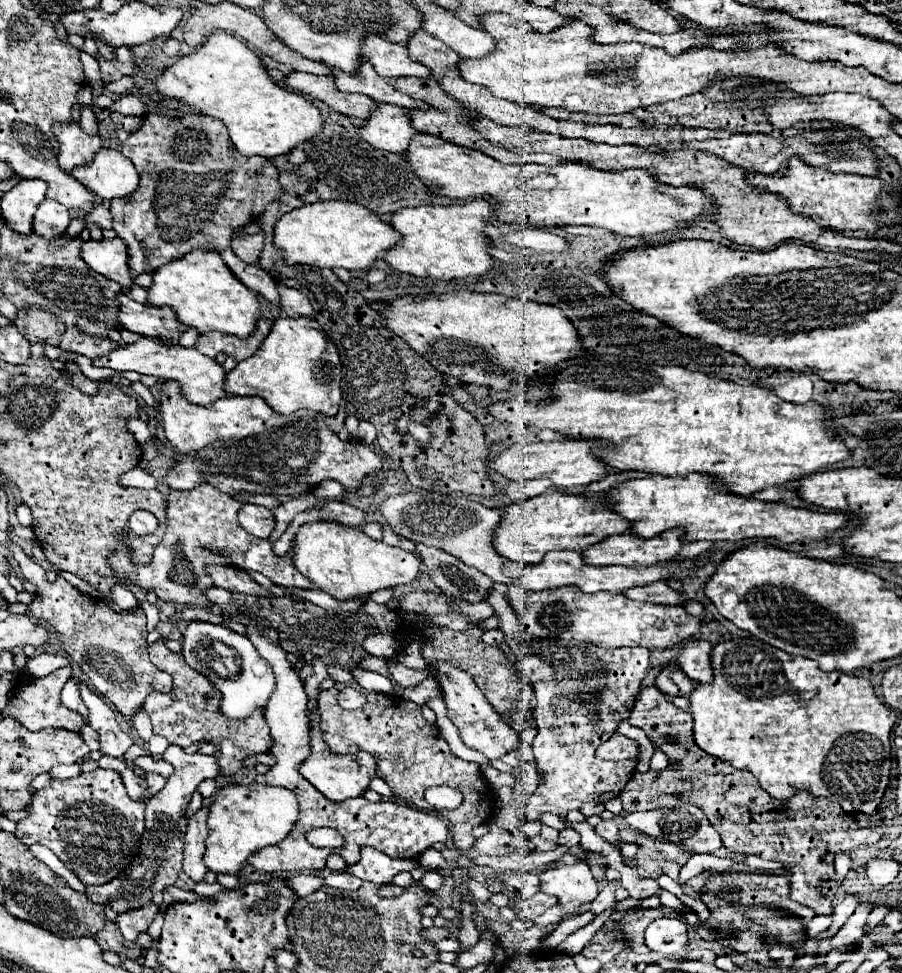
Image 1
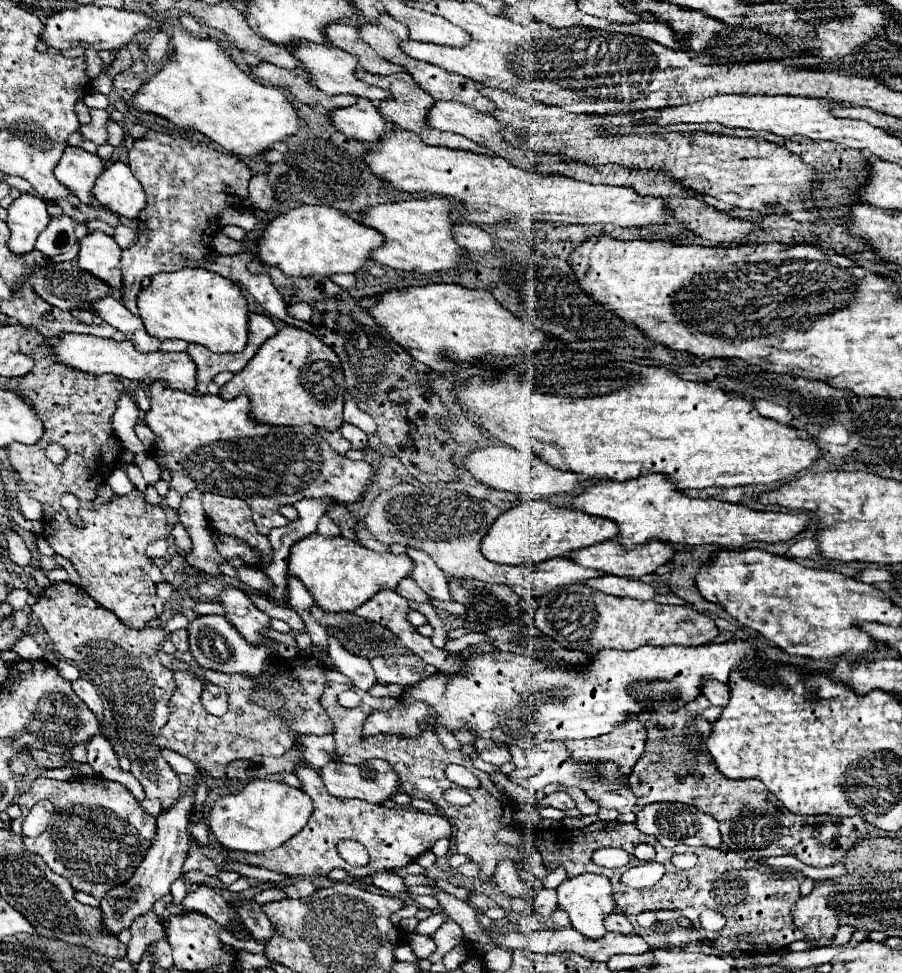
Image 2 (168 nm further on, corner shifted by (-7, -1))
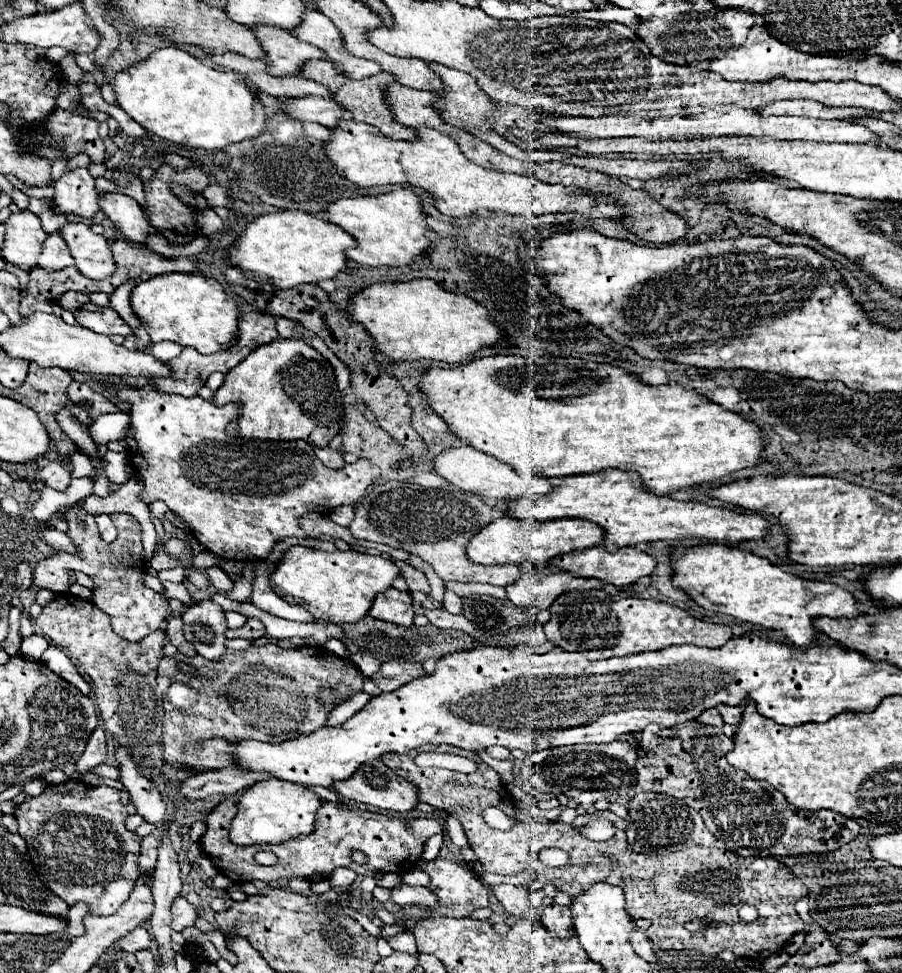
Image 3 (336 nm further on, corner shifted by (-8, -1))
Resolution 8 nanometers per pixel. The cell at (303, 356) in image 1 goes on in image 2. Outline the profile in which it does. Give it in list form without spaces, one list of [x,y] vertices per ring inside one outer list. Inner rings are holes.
[[[283,325],[275,337],[271,337],[269,341],[265,341],[265,345],[261,345],[261,349],[257,351],[257,357],[253,357],[253,361],[249,361],[249,365],[241,373],[235,373],[235,377],[221,387],[219,395],[223,399],[235,399],[239,395],[249,397],[251,417],[263,425],[291,427],[291,425],[311,423],[311,425],[327,429],[327,431],[337,431],[343,423],[343,419],[341,419],[343,399],[341,399],[341,393],[337,393],[343,387],[339,373],[343,373],[343,371],[341,371],[339,359],[333,353],[333,349],[329,349],[313,333],[309,339],[307,331],[291,327],[291,325]]]

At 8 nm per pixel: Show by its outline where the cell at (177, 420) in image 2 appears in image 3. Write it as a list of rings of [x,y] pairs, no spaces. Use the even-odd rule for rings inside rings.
[[[152,387],[120,391],[124,401],[132,403],[130,431],[126,435],[128,457],[140,479],[144,481],[142,501],[150,503],[162,499],[174,513],[178,513],[186,525],[196,533],[196,539],[216,557],[232,561],[264,561],[268,559],[274,543],[282,537],[306,537],[298,525],[298,517],[316,511],[326,515],[334,507],[354,505],[380,475],[380,469],[368,459],[344,465],[342,469],[330,469],[314,457],[314,445],[308,441],[246,441],[242,437],[230,437],[226,427],[240,413],[240,407],[228,403],[224,407],[196,397],[178,397],[156,391]]]

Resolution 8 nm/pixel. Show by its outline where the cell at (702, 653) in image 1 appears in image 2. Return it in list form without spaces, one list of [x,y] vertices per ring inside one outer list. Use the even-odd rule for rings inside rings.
[[[707,681],[703,687],[703,695],[711,701],[711,705],[725,707],[729,703],[729,687],[717,681]]]

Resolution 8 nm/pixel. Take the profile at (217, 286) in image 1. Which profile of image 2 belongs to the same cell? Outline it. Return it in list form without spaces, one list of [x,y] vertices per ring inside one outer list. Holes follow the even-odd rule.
[[[185,267],[171,273],[157,273],[151,277],[151,285],[141,289],[137,307],[147,333],[161,341],[183,339],[199,343],[213,353],[237,353],[247,345],[247,301],[229,279],[213,271]]]

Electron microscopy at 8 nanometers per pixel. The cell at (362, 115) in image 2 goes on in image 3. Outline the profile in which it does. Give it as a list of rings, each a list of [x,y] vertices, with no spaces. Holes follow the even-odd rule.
[[[300,97],[300,99],[282,99],[284,111],[300,121],[316,121],[330,129],[338,125],[338,121],[344,119],[346,109],[338,109],[334,105],[334,99],[322,99],[322,97]]]

